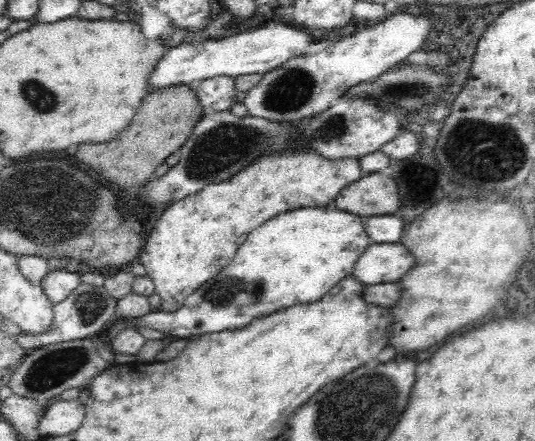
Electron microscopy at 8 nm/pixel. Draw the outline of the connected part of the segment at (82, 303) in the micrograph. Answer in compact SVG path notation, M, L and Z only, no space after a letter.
M81 283L65 300L54 305L52 308L53 318L45 332L37 334L23 333L16 341L29 352L32 349L38 349L50 344L67 343L88 337L95 338L96 334L105 328L105 324L113 319L117 303L118 300L113 298L104 286L97 289L94 286Z

